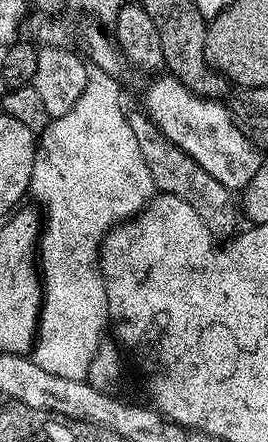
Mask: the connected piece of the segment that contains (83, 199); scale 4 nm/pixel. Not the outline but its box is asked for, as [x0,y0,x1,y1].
[29,71,156,381]

